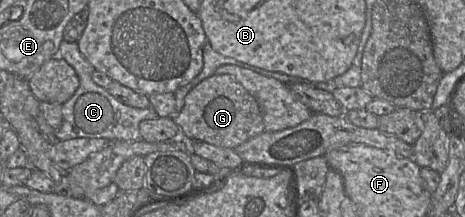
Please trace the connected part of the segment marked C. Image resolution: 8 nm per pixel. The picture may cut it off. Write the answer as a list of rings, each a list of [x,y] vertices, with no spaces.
[[[63,40],[58,49],[58,56],[75,69],[79,77],[79,87],[74,95],[62,104],[62,124],[55,131],[57,141],[66,141],[73,138],[104,138],[110,141],[126,142],[142,141],[139,124],[143,120],[158,118],[155,110],[151,106],[139,109],[125,105],[106,89],[97,85],[92,79],[95,68],[80,53],[77,42]]]

